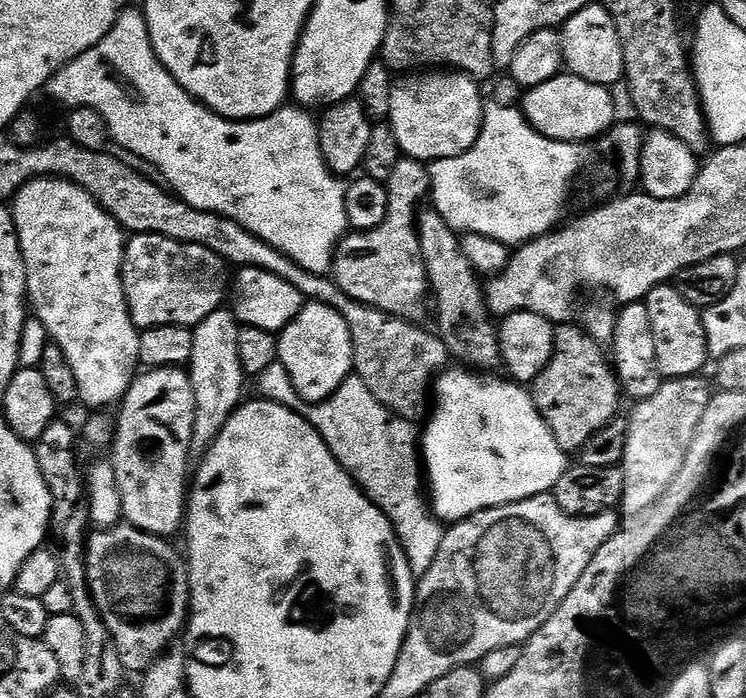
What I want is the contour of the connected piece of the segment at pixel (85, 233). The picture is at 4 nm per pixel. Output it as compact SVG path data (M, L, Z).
M49 178L46 180L32 180L17 192L10 204L12 221L16 223L16 236L20 239L20 253L24 259L24 273L28 279L27 299L30 301L30 308L36 311L36 316L40 319L40 324L49 332L51 339L60 347L62 354L66 354L66 362L70 362L74 370L74 379L78 382L79 403L85 404L88 410L108 410L113 406L119 405L128 392L128 387L138 375L138 342L140 341L140 332L132 324L131 315L128 312L128 299L124 295L123 288L123 260L126 245L126 233L120 227L118 221L103 208L98 201L86 190L74 186L69 180L57 180Z

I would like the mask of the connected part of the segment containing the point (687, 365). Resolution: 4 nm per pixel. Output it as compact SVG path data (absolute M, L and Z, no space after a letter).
M671 283L662 284L659 288L652 288L643 303L646 310L650 310L650 330L654 330L654 354L658 354L658 370L661 377L664 380L673 380L674 378L701 375L705 371L704 363L709 363L710 360L701 309L686 302L686 298L682 298L682 294Z

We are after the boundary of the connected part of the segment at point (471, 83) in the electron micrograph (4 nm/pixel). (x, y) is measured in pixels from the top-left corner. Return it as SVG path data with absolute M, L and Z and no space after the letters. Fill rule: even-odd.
M455 70L422 72L399 77L390 94L390 116L388 123L394 130L401 153L409 159L421 162L445 160L465 153L477 140L484 116L484 98L480 94L479 83L472 77Z

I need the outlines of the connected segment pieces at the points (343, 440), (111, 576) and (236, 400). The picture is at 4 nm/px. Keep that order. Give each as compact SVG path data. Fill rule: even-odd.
M279 362L269 366L267 370L262 370L258 384L260 384L259 395L263 399L286 405L291 412L300 413L312 425L313 430L326 442L336 461L352 475L352 481L368 495L374 506L378 506L378 510L382 510L382 514L386 514L390 526L400 540L400 545L404 548L413 577L424 576L426 570L434 566L434 558L438 558L438 546L442 546L446 528L436 519L436 514L426 499L422 460L418 455L418 436L417 433L416 436L412 433L413 425L407 420L400 419L399 416L393 416L386 406L382 406L382 402L378 402L378 398L374 398L374 394L370 394L366 382L362 382L362 378L355 374L346 377L337 392L320 404L308 404L299 397L291 384L287 370Z
M121 522L113 528L93 531L86 541L84 557L88 589L92 591L94 602L118 646L125 673L143 674L148 667L169 651L176 639L181 639L185 631L192 607L192 591L188 581L188 566L183 555L171 548L169 541L162 536L146 534L133 524Z
M221 306L204 321L192 328L194 354L186 365L186 371L194 390L194 434L192 456L202 458L218 438L226 422L242 403L246 377L242 361L238 359L238 330L241 325L227 307Z

